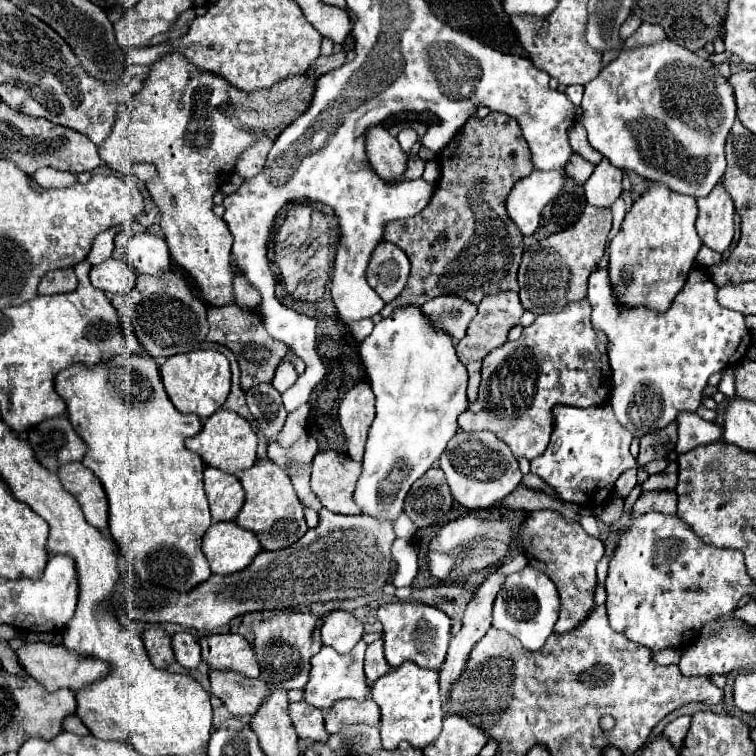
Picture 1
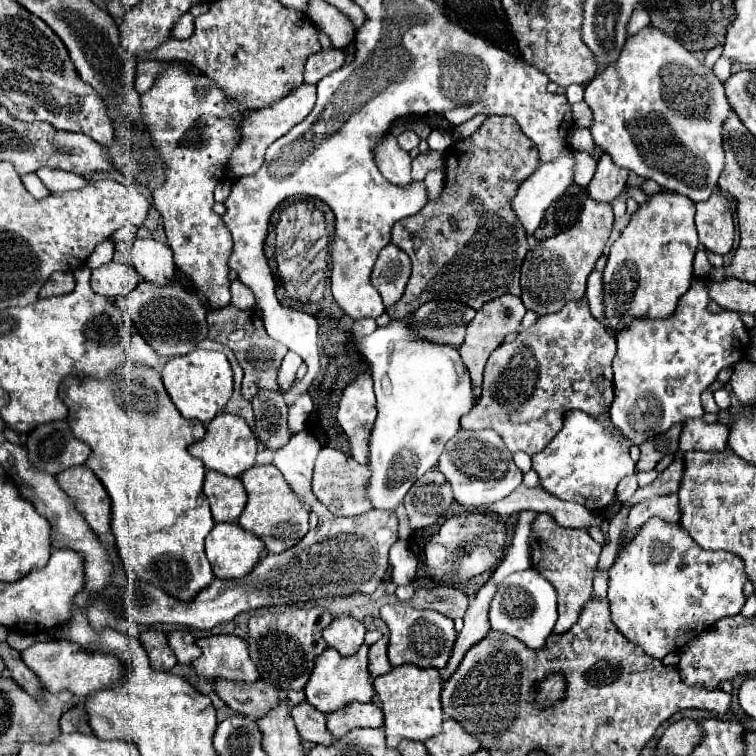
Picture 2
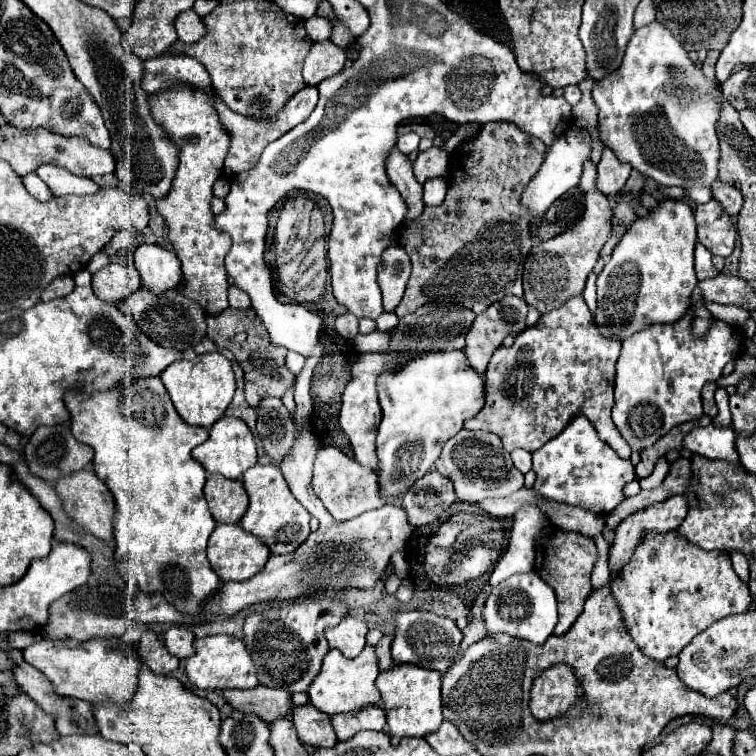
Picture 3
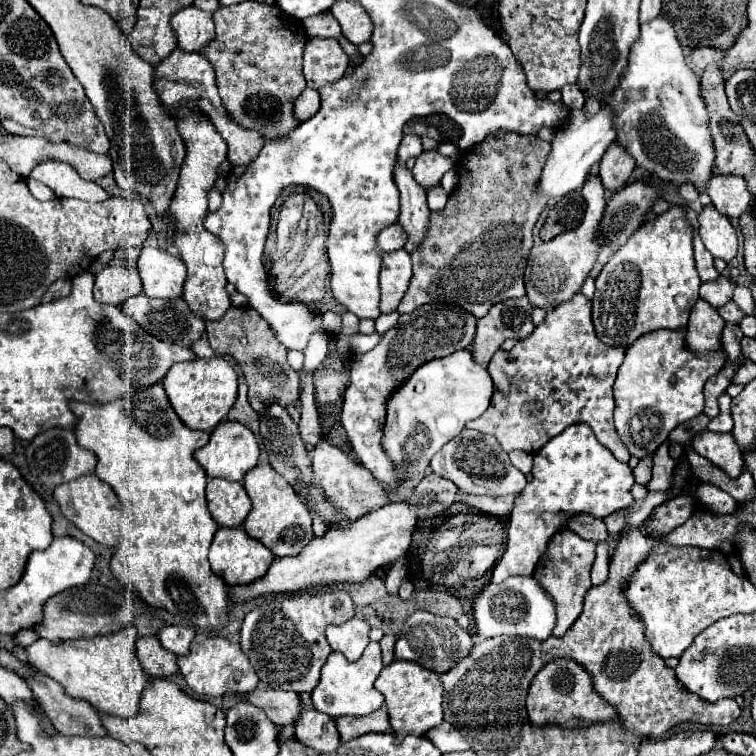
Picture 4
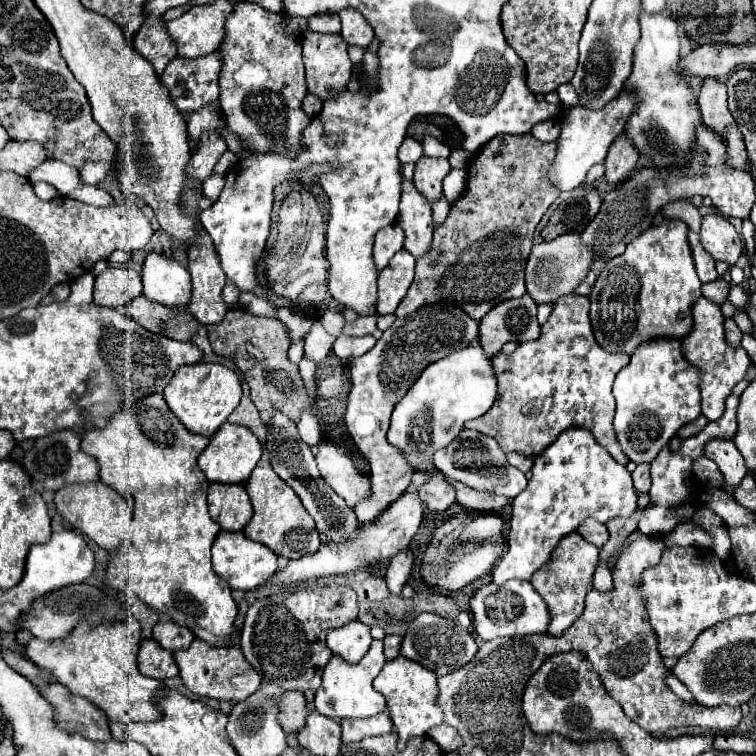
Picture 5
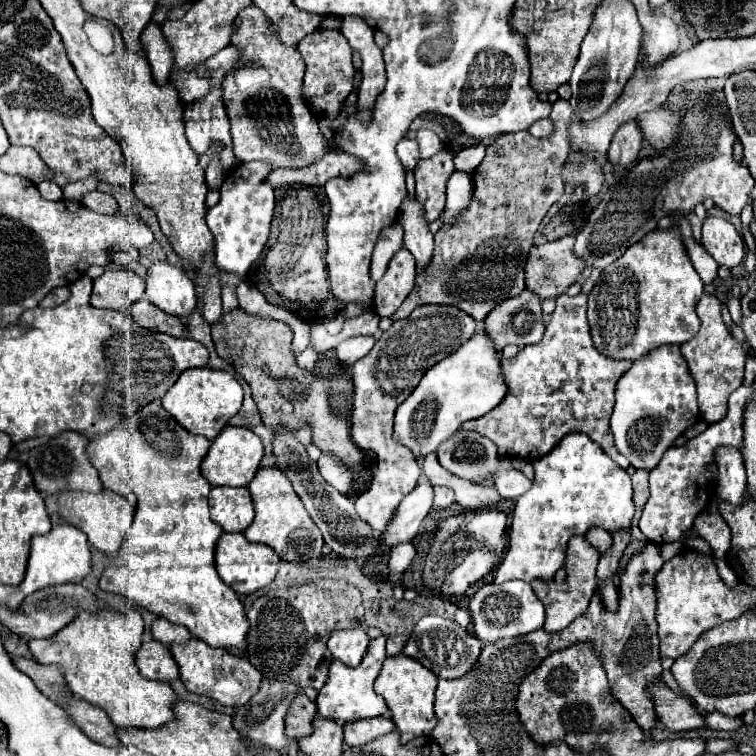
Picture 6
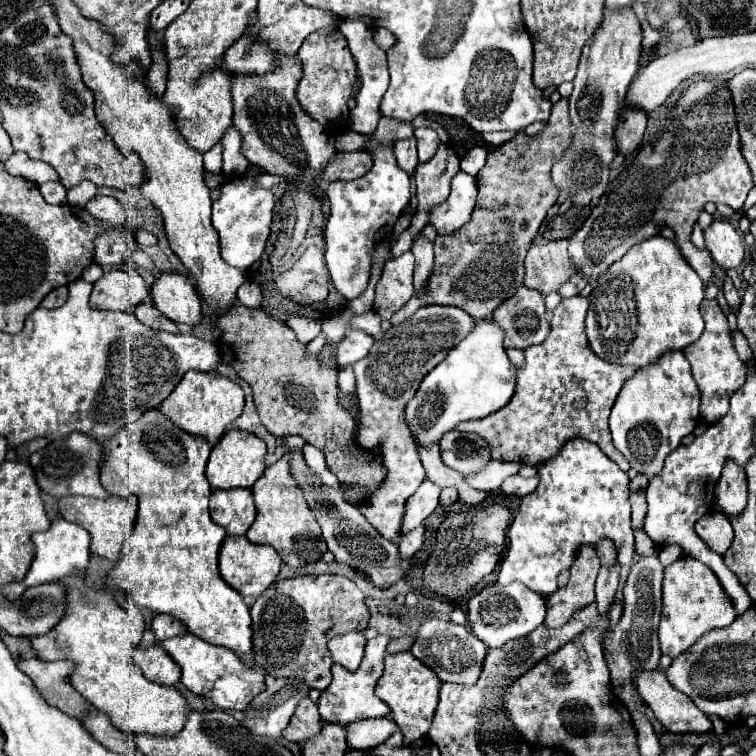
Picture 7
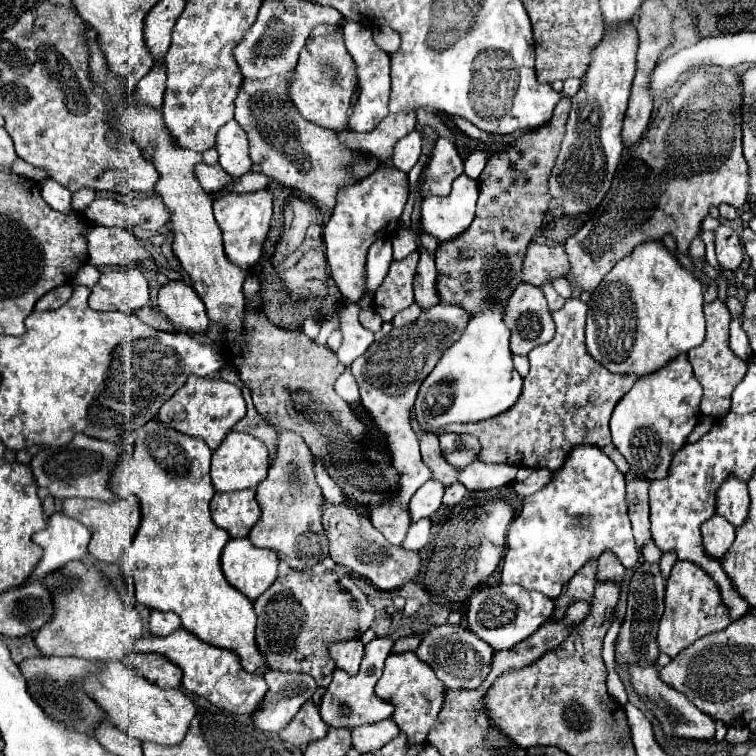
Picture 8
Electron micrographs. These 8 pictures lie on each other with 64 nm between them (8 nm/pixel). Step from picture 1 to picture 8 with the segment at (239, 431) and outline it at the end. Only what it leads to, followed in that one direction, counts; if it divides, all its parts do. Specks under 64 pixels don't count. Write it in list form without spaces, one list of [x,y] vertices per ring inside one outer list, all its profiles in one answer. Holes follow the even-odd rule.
[[[228,432],[226,440],[212,452],[210,478],[218,492],[234,492],[244,488],[256,488],[262,478],[268,474],[268,450],[262,440],[246,434],[246,432]]]

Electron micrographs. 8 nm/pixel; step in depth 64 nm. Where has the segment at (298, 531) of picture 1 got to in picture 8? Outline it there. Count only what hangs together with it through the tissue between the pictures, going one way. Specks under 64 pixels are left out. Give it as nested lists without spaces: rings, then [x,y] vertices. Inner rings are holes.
[[[292,432],[278,434],[278,452],[270,464],[266,480],[256,488],[262,516],[248,538],[258,548],[270,548],[294,570],[308,570],[328,556],[328,538],[320,522],[322,492],[312,472],[312,452],[306,442]]]

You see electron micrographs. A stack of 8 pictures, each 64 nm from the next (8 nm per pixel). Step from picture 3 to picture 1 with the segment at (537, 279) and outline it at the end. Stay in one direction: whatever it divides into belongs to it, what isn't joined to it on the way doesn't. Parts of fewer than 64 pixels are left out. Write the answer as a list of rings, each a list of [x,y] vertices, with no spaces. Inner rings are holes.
[[[574,154],[574,156],[570,158],[570,162],[566,164],[566,174],[568,174],[570,178],[574,178],[576,182],[580,182],[580,184],[584,184],[584,182],[590,178],[592,172],[594,172],[594,164],[590,164],[588,160],[580,158],[578,154]],[[586,206],[584,214],[574,226],[528,246],[518,268],[522,306],[534,314],[542,314],[560,312],[568,302],[584,300],[588,290],[588,276],[592,274],[592,270],[596,270],[600,258],[604,256],[610,228],[612,214],[608,208]]]

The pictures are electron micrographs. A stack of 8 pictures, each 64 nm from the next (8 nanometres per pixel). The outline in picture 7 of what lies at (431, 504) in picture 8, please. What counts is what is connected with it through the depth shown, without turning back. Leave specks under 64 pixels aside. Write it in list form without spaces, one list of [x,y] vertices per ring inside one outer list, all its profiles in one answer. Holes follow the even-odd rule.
[[[424,480],[420,484],[420,488],[406,502],[406,516],[402,516],[402,536],[412,532],[436,510],[438,496],[440,496],[440,488],[430,480]]]

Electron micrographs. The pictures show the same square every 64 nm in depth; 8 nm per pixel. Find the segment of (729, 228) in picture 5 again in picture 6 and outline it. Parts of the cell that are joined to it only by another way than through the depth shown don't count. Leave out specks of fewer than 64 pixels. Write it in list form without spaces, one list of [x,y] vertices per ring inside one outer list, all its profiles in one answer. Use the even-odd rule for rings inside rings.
[[[708,216],[704,220],[702,246],[718,264],[728,268],[738,266],[746,256],[744,238],[726,218],[718,216]]]

